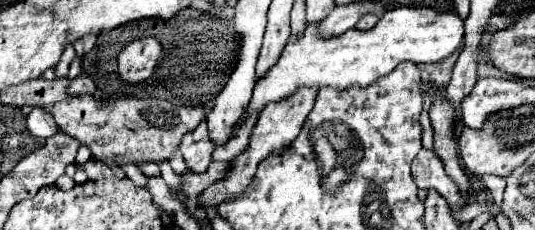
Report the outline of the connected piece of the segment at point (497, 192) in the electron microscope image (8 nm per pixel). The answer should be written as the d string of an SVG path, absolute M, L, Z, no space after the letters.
M484 175L481 177L481 181L492 195L494 204L500 206L506 186L505 178L495 175Z

